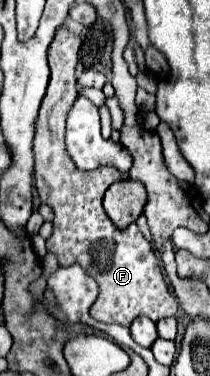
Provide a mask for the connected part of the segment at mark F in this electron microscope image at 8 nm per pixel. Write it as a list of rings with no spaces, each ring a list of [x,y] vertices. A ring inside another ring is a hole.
[[[65,25],[57,29],[47,51],[51,79],[35,121],[35,187],[41,203],[47,203],[55,213],[53,235],[47,239],[47,251],[57,255],[61,267],[81,265],[99,283],[101,293],[95,301],[99,321],[129,327],[133,319],[145,315],[157,323],[163,317],[175,315],[179,301],[165,283],[153,245],[143,237],[137,225],[127,227],[127,231],[119,231],[101,205],[109,185],[123,179],[121,171],[109,165],[93,171],[81,171],[65,149],[65,119],[77,99],[75,67],[81,43],[81,37],[71,33]],[[103,245],[109,247],[107,253],[101,251]]]

